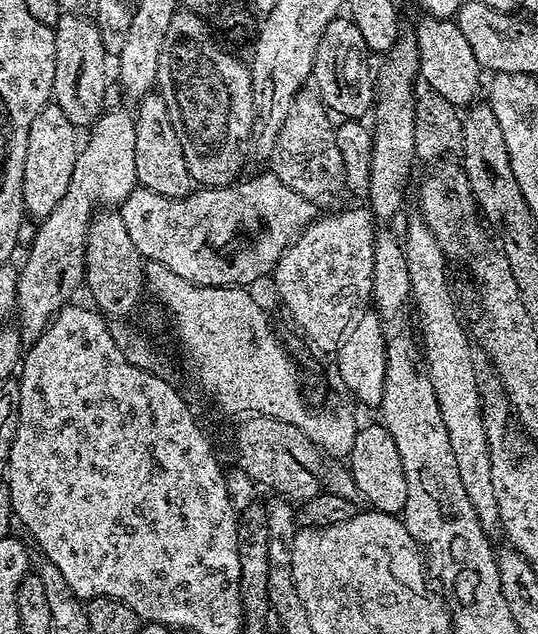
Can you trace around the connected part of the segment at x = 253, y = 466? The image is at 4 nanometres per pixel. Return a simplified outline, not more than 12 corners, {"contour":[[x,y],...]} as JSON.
{"contour":[[250,415],[237,464],[290,502],[323,491],[323,453],[291,422]]}

